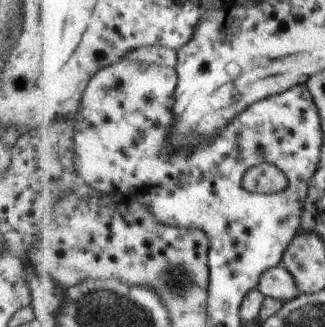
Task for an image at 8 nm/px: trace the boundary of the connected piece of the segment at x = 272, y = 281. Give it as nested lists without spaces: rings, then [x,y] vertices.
[[[280,265],[272,268],[264,276],[263,283],[259,288],[267,297],[277,298],[282,302],[290,302],[301,295],[296,278],[288,268]]]

